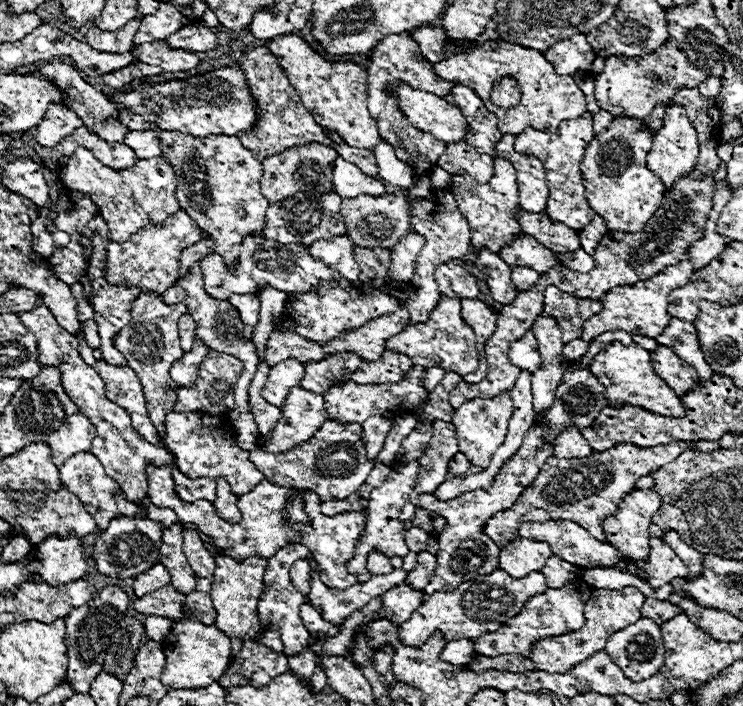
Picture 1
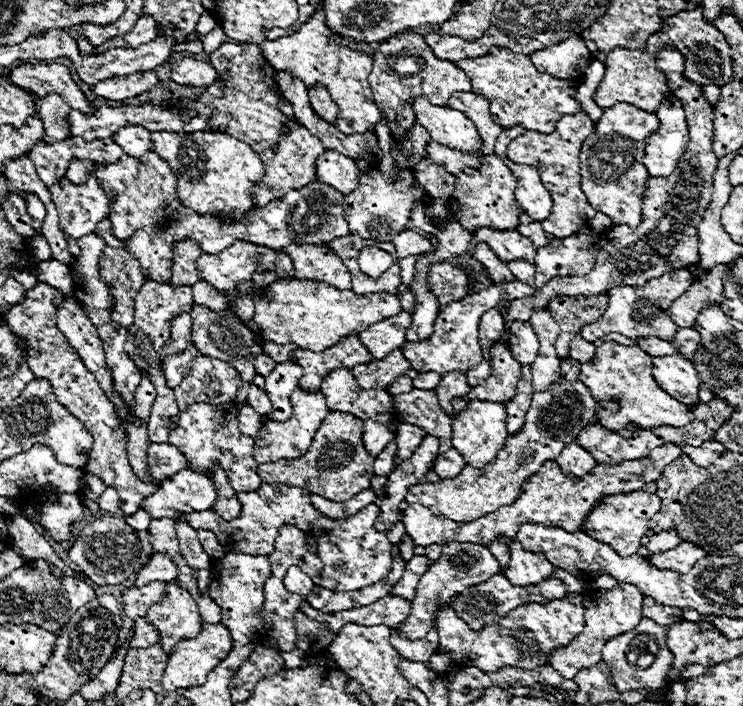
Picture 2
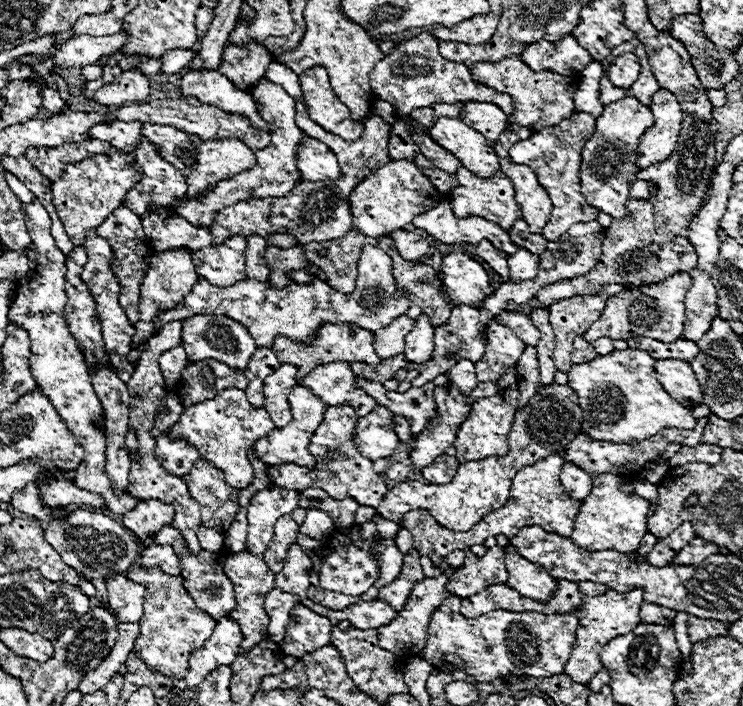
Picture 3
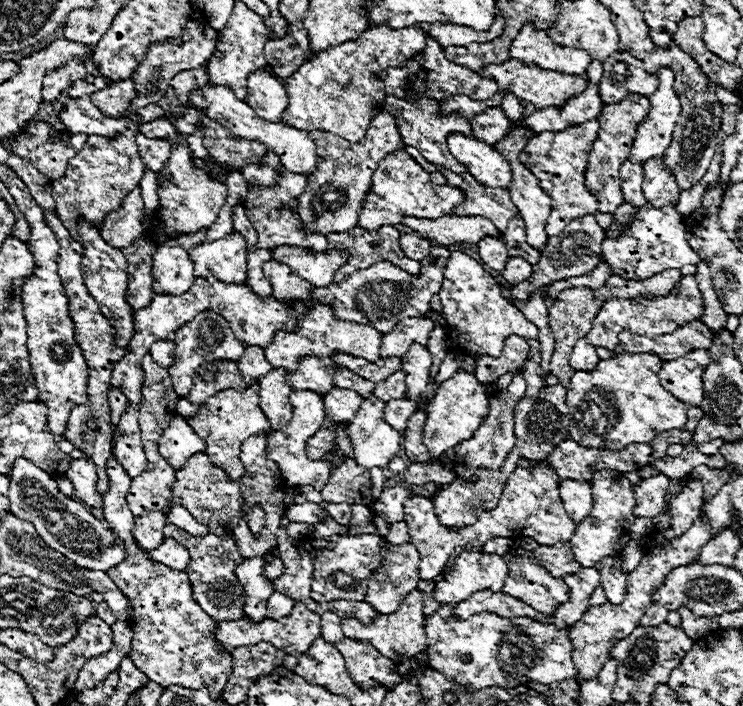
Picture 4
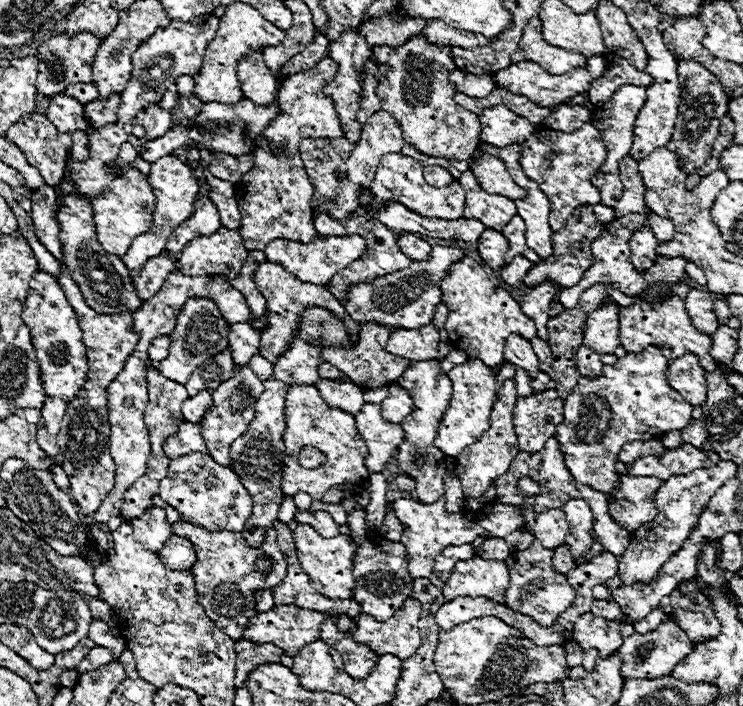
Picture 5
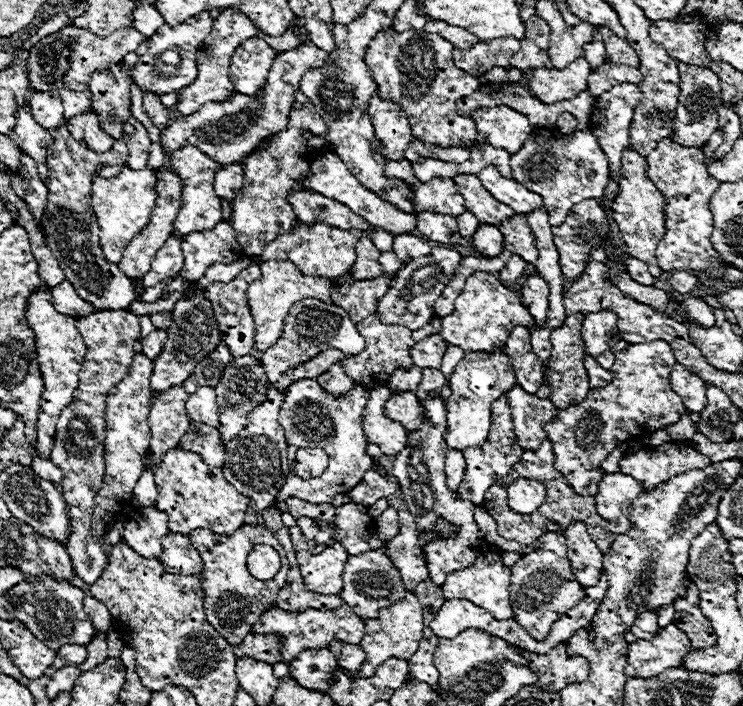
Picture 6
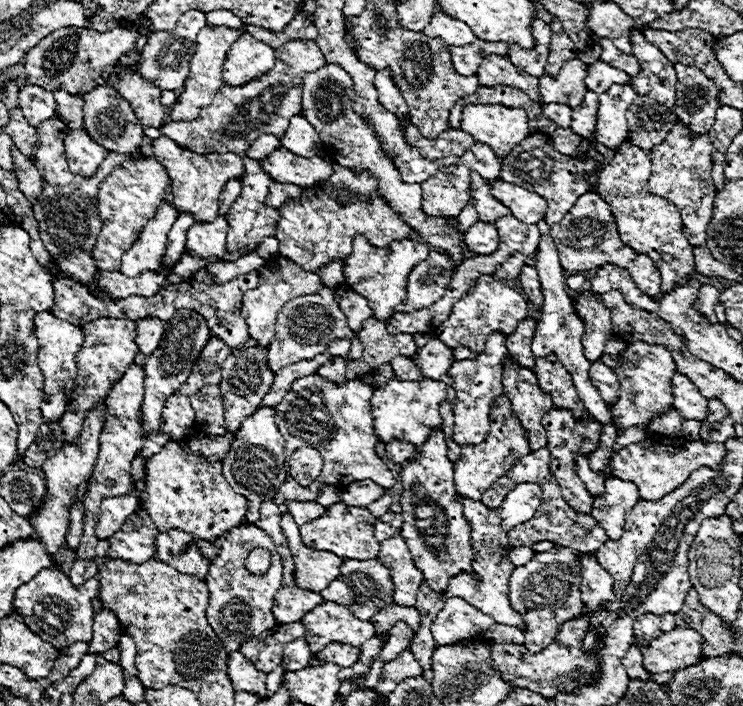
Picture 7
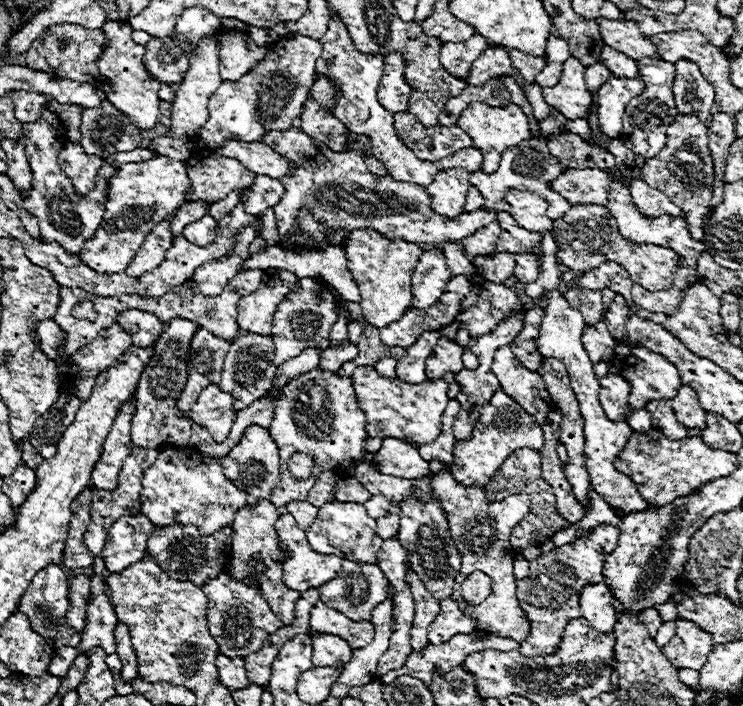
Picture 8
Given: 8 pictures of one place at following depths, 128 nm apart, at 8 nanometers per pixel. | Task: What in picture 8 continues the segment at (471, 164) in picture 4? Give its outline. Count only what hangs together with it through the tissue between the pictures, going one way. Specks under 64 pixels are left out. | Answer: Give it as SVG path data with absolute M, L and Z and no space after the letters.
M508 190L506 200L512 206L510 212L516 216L518 224L532 232L552 232L552 220L546 216L546 200L522 190Z

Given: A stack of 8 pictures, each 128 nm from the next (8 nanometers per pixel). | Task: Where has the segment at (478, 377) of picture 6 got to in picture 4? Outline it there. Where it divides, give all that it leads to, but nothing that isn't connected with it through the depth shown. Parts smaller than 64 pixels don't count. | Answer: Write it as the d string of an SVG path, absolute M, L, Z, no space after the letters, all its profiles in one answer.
M458 370L450 380L440 384L438 394L428 406L428 416L424 426L424 446L428 448L428 452L432 452L432 456L440 456L442 452L456 448L462 440L474 436L474 432L484 422L486 414L488 414L486 384L478 382L472 372Z

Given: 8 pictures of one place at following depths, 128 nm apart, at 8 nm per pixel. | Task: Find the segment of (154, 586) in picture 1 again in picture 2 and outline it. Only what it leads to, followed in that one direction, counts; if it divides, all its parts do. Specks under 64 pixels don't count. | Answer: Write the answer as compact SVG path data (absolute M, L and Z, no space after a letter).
M154 552L150 556L148 564L144 564L144 568L136 574L134 584L140 588L140 586L146 586L154 580L168 582L168 580L176 580L176 578L178 578L178 566L174 564L174 560L168 554Z

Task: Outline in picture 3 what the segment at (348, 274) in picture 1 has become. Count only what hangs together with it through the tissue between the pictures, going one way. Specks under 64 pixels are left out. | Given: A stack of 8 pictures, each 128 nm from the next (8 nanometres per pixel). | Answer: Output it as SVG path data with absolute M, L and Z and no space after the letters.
M296 246L296 248L290 248L290 250L266 248L264 260L270 266L268 284L272 288L284 288L290 282L286 278L286 272L292 270L292 268L304 268L306 272L312 274L312 264L306 260L306 256L302 252L302 246Z

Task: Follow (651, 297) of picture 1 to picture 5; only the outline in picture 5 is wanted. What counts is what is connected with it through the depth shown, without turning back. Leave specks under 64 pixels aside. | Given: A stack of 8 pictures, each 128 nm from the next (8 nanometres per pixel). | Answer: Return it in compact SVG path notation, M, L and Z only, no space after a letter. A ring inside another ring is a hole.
M690 288L688 296L684 298L686 308L688 308L688 316L692 320L692 324L696 324L696 328L700 328L700 332L704 334L712 334L716 332L716 328L720 326L714 310L712 310L712 296L708 292ZM614 304L600 306L588 316L584 328L584 346L598 354L612 354L620 346L618 312Z

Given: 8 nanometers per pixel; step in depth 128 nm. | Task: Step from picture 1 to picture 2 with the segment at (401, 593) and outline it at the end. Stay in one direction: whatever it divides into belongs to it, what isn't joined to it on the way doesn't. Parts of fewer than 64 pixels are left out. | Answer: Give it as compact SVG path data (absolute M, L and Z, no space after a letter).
M386 596L384 600L376 600L376 604L368 604L364 608L352 608L340 614L324 614L324 612L316 614L316 610L308 602L304 602L300 610L304 614L310 614L314 620L320 620L322 624L328 624L328 628L332 628L332 632L336 634L348 622L358 626L384 624L388 628L396 628L396 624L404 622L410 616L410 602L396 600L396 596Z

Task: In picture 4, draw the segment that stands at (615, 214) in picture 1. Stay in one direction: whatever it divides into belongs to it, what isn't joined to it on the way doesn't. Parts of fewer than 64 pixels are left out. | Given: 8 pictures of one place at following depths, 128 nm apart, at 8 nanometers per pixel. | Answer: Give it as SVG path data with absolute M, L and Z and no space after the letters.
M630 94L616 104L604 104L600 110L600 116L596 118L600 124L600 132L598 132L596 142L592 144L592 156L588 160L590 166L586 172L586 184L588 184L588 190L594 196L598 196L598 210L604 214L614 212L620 204L624 204L618 170L624 164L624 160L628 160L628 156L630 156L636 128L638 128L640 120L644 120L644 116L648 114L648 108L650 108L650 102L646 96Z

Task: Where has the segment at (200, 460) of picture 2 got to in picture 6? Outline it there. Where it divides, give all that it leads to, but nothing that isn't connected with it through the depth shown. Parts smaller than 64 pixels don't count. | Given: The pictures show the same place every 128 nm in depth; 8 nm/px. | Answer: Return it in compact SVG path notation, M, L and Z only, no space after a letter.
M238 356L226 364L224 374L216 386L216 400L220 404L220 428L218 430L224 436L224 444L240 434L240 430L248 422L248 414L264 402L266 390L268 390L266 372L254 356Z

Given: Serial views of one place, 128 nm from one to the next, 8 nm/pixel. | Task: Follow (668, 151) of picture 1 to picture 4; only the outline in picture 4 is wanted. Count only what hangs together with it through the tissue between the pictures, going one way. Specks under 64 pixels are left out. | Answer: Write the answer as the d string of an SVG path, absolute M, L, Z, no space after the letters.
M660 68L656 72L656 78L658 78L658 88L652 96L648 96L650 112L640 122L640 128L636 130L636 140L632 144L632 152L630 152L630 158L628 158L634 164L644 164L644 160L648 160L652 156L664 156L666 148L672 142L672 132L674 132L674 126L676 126L676 120L680 118L680 112L682 112L680 98L674 92L674 72L670 68Z

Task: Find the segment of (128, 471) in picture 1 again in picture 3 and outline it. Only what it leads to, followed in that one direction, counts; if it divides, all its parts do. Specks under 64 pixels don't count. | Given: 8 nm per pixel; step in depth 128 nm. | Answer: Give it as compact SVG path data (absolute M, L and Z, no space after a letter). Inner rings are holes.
M2 172L8 186L16 194L16 198L24 204L22 212L26 218L26 226L32 238L32 244L24 250L28 260L30 260L30 272L26 272L24 278L18 282L18 296L14 304L10 306L8 318L16 324L20 324L32 344L32 356L30 356L30 368L32 376L42 390L44 396L50 398L52 406L56 412L62 416L66 422L68 430L74 434L80 446L84 446L84 462L82 468L86 468L86 478L74 478L74 484L86 492L100 494L106 502L106 506L114 514L124 514L136 508L136 500L132 500L128 494L122 494L120 498L114 496L110 488L110 478L104 472L104 462L106 462L106 434L98 432L94 422L100 420L102 404L94 392L94 386L90 382L90 374L84 364L84 354L78 350L76 340L72 338L68 330L68 322L64 316L64 306L66 306L66 290L64 290L64 276L66 276L66 266L64 266L64 254L56 248L54 238L50 234L50 216L44 210L44 206L38 202L38 198L20 182L16 176L10 172ZM166 432L156 438L156 458L174 476L184 476L184 472L190 472L192 464L200 458L200 454L190 442L180 438L172 440L170 432Z

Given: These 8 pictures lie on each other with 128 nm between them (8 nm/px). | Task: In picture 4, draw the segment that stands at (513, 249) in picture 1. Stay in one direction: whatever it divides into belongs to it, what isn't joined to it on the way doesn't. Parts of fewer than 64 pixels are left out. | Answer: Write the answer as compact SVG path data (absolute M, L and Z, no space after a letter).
M402 216L402 224L418 232L428 240L436 240L442 246L468 242L478 244L484 236L498 236L494 224L484 220L482 216L442 216L442 218L416 218L416 216Z

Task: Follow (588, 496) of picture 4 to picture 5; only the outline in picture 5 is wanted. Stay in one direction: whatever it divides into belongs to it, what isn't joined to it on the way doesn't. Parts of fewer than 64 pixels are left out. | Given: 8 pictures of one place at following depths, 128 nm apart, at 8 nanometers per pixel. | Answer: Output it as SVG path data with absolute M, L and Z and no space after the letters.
M570 500L564 506L564 514L570 526L570 536L566 536L564 544L570 548L572 558L578 562L592 546L592 510L584 500Z

